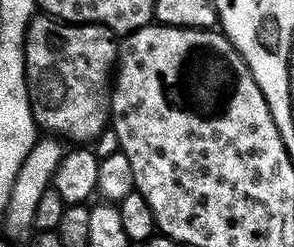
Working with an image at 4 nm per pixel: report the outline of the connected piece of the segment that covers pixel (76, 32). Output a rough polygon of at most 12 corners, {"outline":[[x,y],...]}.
{"outline":[[33,17],[24,39],[41,131],[110,126],[118,38]]}

